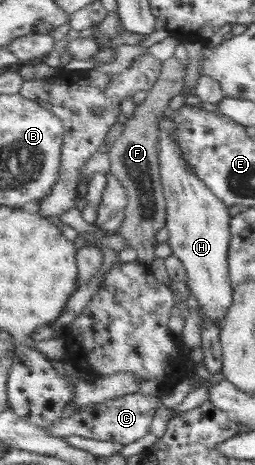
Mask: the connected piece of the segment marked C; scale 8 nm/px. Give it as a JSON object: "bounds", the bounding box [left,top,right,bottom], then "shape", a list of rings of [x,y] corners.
{"bounds":[44,392,159,446],"shape":[[[136,392],[104,403],[89,405],[84,410],[80,408],[67,419],[60,419],[54,425],[44,428],[44,431],[48,432],[48,435],[52,435],[54,439],[68,440],[70,435],[78,435],[84,439],[112,441],[125,446],[151,433],[150,425],[154,421],[154,415],[156,415],[159,405],[159,395],[144,395]]]}

